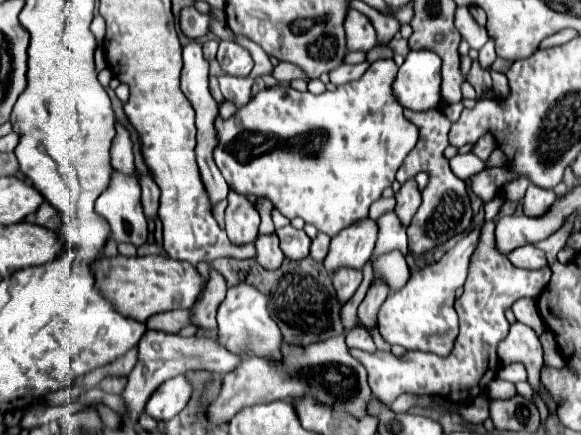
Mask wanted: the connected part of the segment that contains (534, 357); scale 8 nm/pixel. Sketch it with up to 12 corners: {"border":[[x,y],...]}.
{"border":[[515,322],[497,348],[501,364],[521,362],[539,392],[543,350],[537,334]]}

